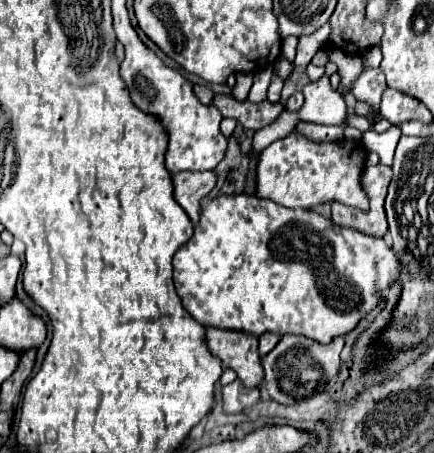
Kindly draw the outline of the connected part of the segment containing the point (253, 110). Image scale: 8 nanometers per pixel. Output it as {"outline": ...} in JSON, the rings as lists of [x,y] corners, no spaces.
{"outline":[[[216,94],[213,104],[219,108],[223,116],[231,116],[239,120],[245,128],[259,130],[265,128],[269,122],[277,120],[277,114],[281,114],[283,104],[273,104],[269,100],[261,104],[251,103],[249,101],[238,102],[227,94]]]}

